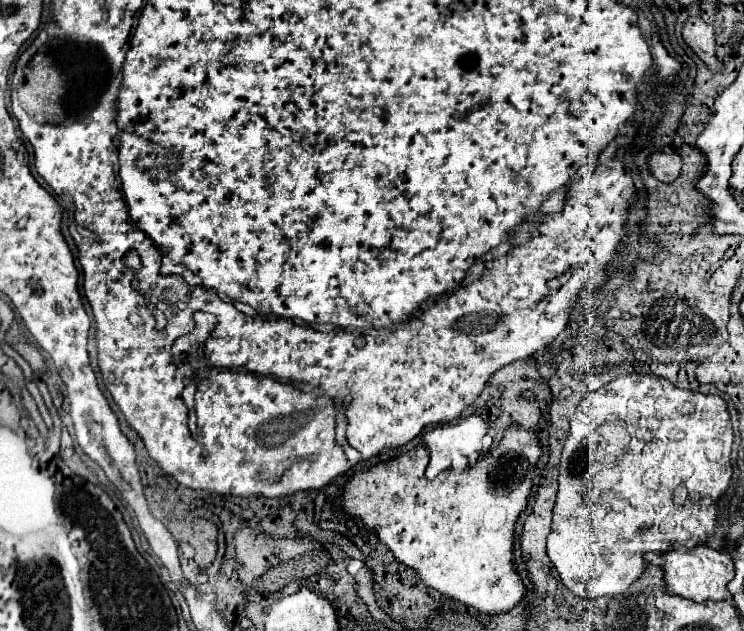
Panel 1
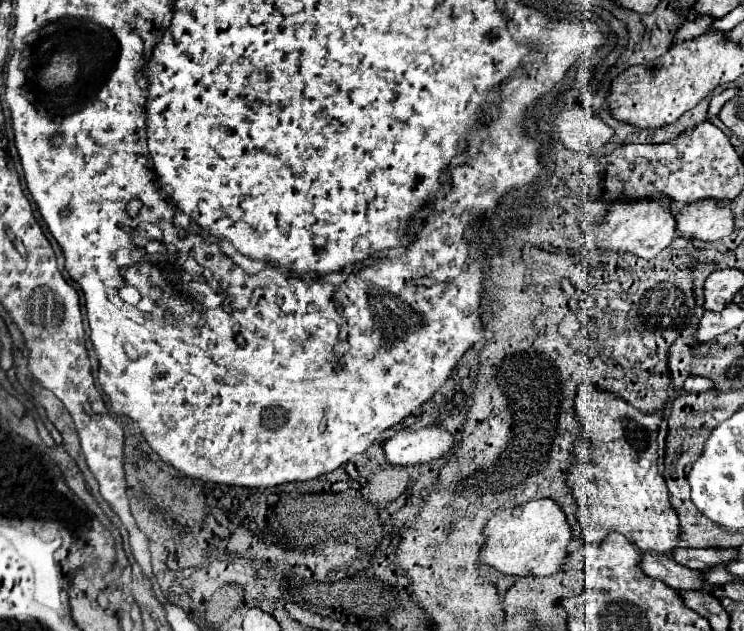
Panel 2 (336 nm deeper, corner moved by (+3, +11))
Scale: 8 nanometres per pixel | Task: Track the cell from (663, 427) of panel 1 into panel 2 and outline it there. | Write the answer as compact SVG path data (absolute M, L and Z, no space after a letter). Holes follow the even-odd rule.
M531 500L495 514L483 528L485 544L479 552L479 566L493 568L507 576L551 576L565 562L565 546L571 540L571 528L565 514L553 500Z

